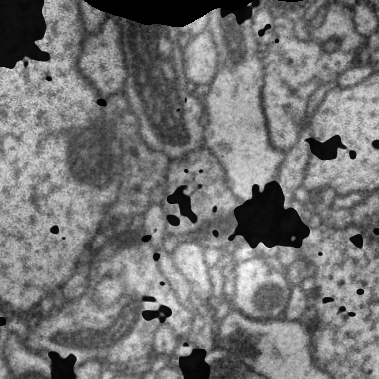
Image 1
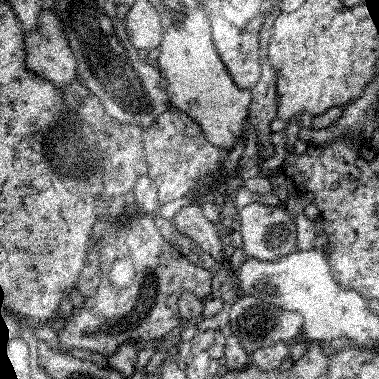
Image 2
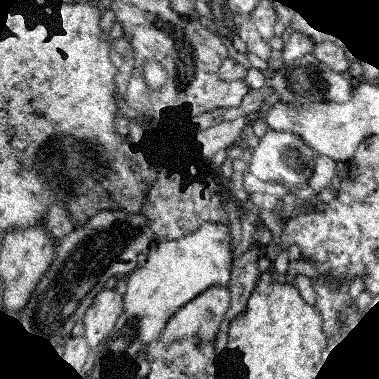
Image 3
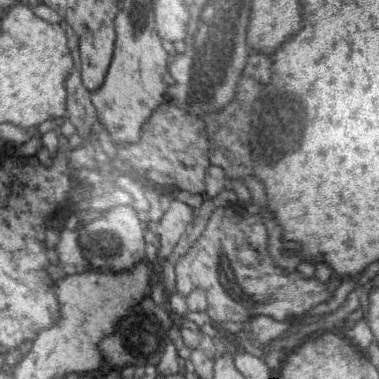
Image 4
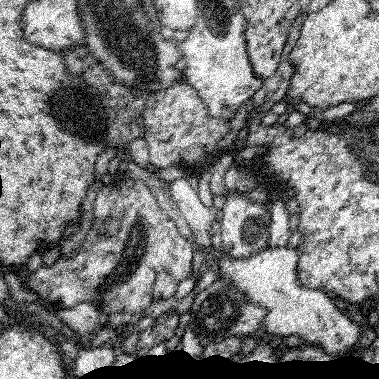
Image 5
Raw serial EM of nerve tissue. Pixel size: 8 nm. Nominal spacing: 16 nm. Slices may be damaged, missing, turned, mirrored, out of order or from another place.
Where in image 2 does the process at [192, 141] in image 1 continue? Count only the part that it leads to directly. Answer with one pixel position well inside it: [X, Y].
[130, 91]

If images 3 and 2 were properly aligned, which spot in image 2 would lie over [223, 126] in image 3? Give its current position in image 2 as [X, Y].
[205, 245]

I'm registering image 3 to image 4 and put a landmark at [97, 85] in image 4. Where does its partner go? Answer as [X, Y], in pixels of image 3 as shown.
[215, 290]

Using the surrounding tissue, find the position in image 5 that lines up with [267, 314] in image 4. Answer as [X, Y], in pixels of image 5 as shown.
[80, 301]

